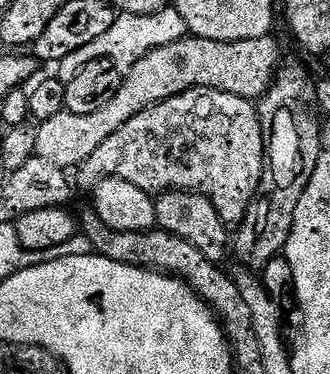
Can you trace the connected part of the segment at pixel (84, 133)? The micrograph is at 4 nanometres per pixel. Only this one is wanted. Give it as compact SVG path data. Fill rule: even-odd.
M189 34L184 40L159 46L139 58L124 73L119 94L115 94L115 98L111 98L103 110L95 110L95 114L64 111L55 114L55 118L40 121L36 125L36 156L47 158L47 162L55 162L55 166L66 170L80 169L89 161L91 154L95 154L95 150L99 150L99 146L103 146L111 134L123 130L123 126L127 126L135 114L143 114L143 110L192 88L214 88L244 100L260 101L265 91L273 85L277 69L283 63L281 44L275 37L270 34L239 42L219 42Z

